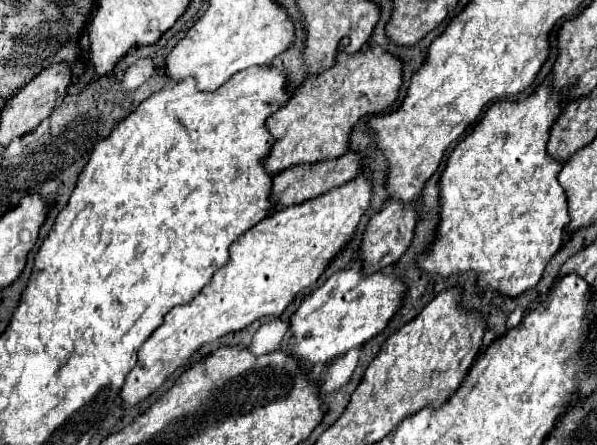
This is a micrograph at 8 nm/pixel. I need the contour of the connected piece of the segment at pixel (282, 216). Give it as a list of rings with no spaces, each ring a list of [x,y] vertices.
[[[360,175],[336,189],[330,189],[328,193],[324,193],[316,199],[310,199],[302,205],[280,209],[280,211],[268,215],[258,225],[248,229],[240,239],[236,239],[234,245],[230,245],[230,261],[222,269],[218,269],[218,273],[214,273],[212,281],[190,303],[172,307],[166,313],[164,323],[140,347],[138,363],[128,373],[126,383],[120,391],[124,407],[144,401],[178,367],[182,367],[194,353],[198,353],[200,347],[228,335],[230,331],[240,331],[260,317],[278,317],[294,301],[296,293],[300,293],[302,289],[306,289],[318,281],[318,277],[326,271],[330,259],[352,239],[354,229],[356,229],[362,213],[366,211],[368,203],[370,203],[370,181]]]

